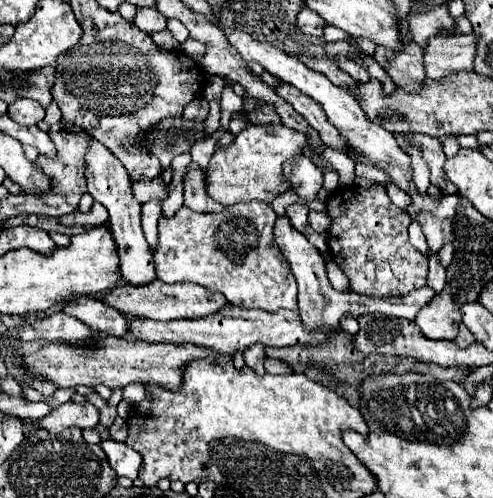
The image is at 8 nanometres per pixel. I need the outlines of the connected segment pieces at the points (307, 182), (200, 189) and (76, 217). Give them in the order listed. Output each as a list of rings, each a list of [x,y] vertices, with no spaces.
[[[300,157],[296,165],[284,169],[292,181],[292,189],[304,201],[318,201],[318,191],[322,189],[322,171],[308,159]]]
[[[192,161],[186,167],[186,175],[184,175],[184,205],[200,213],[220,211],[222,205],[216,203],[212,197],[208,197],[204,181],[206,181],[206,171]]]
[[[94,203],[92,205],[92,211],[90,213],[70,213],[70,215],[62,215],[60,217],[60,223],[66,225],[66,227],[72,227],[72,225],[80,225],[80,227],[96,227],[96,225],[102,225],[106,223],[109,218],[107,209],[100,203]]]

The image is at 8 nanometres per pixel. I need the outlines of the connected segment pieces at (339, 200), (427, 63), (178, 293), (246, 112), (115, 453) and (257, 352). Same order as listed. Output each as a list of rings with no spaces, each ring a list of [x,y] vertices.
[[[384,185],[338,187],[326,201],[326,211],[334,219],[328,231],[328,247],[334,261],[350,279],[350,289],[360,295],[394,297],[408,295],[426,285],[428,259],[410,245],[408,225],[410,215],[398,209]]]
[[[474,35],[430,37],[422,51],[422,65],[424,65],[426,77],[438,81],[442,77],[448,77],[448,73],[472,71],[474,49],[476,49]]]
[[[160,279],[152,281],[152,285],[144,285],[144,289],[136,289],[132,285],[120,285],[110,289],[104,297],[102,303],[118,309],[124,315],[130,317],[146,317],[146,319],[156,319],[156,321],[172,321],[172,319],[192,319],[192,317],[206,317],[208,313],[220,311],[226,305],[226,297],[220,293],[210,293],[208,289],[200,289],[198,285],[188,285],[188,283],[174,283],[168,285]]]
[[[248,95],[244,97],[242,109],[234,111],[230,119],[238,119],[238,117],[244,117],[246,125],[282,125],[282,119],[272,105],[268,103],[264,105],[262,101]]]
[[[106,439],[100,441],[100,447],[104,449],[110,467],[120,475],[120,477],[128,477],[128,479],[136,479],[138,477],[138,469],[140,469],[140,453],[136,453],[134,449],[130,449],[124,443]]]
[[[252,345],[252,349],[248,349],[248,353],[244,353],[246,365],[256,369],[256,373],[264,373],[264,359],[266,359],[266,347],[264,345]]]

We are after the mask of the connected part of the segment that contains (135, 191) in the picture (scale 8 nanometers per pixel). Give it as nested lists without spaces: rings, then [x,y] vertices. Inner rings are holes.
[[[140,177],[138,181],[132,181],[132,195],[134,199],[144,205],[152,199],[158,201],[166,201],[168,197],[168,183],[164,183],[162,177],[156,179],[148,179],[148,177]]]

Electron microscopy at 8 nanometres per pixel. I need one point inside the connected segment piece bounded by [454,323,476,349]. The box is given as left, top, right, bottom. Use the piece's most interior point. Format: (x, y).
(464, 339)

